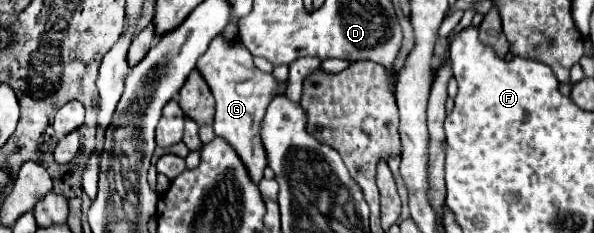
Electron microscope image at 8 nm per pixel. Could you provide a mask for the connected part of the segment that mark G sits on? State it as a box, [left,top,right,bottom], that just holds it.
[196,35,286,183]

